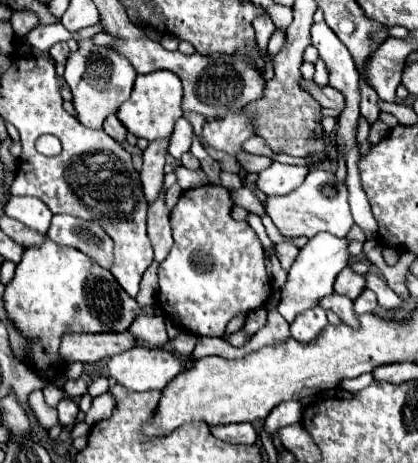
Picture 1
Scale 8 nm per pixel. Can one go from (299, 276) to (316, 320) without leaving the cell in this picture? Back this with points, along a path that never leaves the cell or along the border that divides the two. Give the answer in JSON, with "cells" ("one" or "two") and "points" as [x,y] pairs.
{"cells":"two","points":[[290,325],[294,324],[299,314],[320,305]]}

